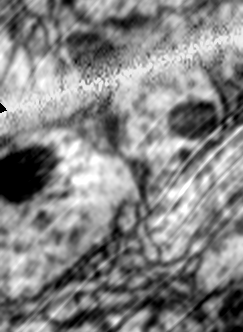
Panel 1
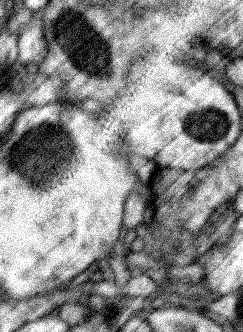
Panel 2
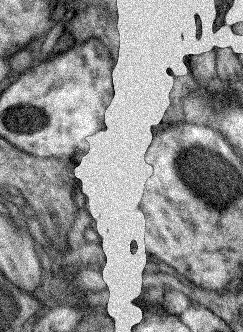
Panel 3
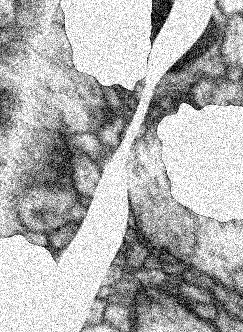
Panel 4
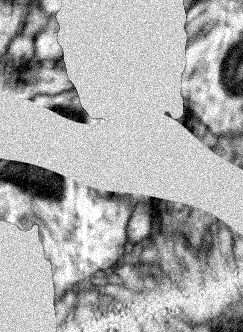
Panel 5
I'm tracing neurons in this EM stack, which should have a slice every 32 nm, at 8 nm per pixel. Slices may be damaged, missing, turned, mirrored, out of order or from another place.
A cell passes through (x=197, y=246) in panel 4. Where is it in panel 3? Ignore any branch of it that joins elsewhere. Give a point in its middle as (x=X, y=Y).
(x=192, y=204)

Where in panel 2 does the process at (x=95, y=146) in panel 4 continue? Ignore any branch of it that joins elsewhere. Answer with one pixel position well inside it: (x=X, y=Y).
(x=143, y=169)

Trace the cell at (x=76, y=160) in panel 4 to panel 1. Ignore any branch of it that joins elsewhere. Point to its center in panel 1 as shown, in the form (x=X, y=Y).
(x=128, y=218)

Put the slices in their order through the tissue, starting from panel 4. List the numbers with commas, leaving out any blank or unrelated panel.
4, 5, 2, 3, 1

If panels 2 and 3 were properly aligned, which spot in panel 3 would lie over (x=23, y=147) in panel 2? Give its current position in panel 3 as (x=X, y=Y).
(x=226, y=171)

